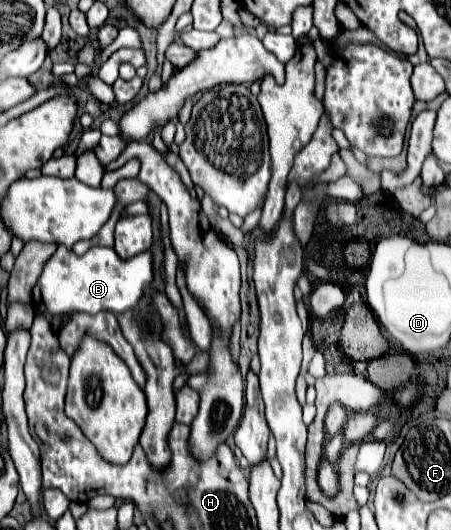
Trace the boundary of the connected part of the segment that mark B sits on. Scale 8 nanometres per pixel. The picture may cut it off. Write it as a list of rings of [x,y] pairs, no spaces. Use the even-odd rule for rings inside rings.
[[[63,245],[57,247],[57,253],[45,263],[43,273],[33,289],[33,305],[41,313],[49,315],[71,315],[71,313],[89,313],[113,311],[123,313],[125,309],[137,307],[137,301],[153,283],[153,255],[145,251],[133,259],[121,259],[115,249],[93,247],[85,255],[75,255]]]

